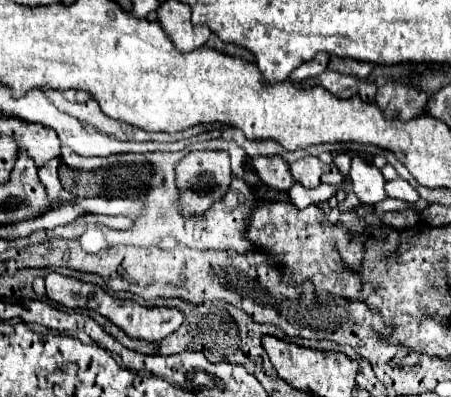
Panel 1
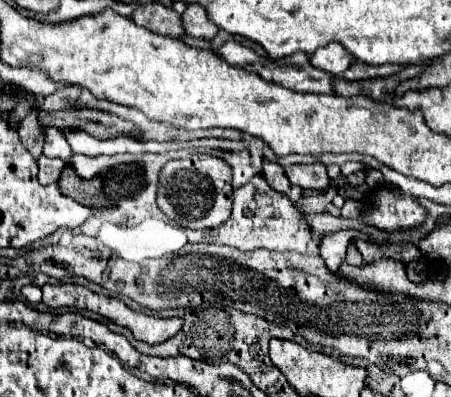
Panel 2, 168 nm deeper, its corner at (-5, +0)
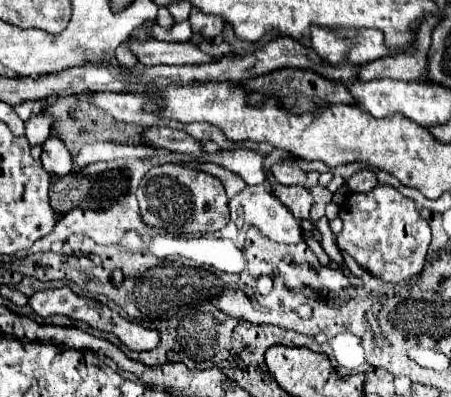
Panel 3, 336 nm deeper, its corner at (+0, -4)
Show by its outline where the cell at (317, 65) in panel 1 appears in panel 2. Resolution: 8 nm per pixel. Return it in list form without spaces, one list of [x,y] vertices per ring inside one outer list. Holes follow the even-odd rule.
[[[335,43],[319,47],[315,51],[315,55],[311,55],[311,63],[317,69],[323,69],[335,77],[339,77],[343,71],[347,71],[353,61],[355,61],[355,57],[351,57],[351,53],[347,53],[341,45],[335,45]]]

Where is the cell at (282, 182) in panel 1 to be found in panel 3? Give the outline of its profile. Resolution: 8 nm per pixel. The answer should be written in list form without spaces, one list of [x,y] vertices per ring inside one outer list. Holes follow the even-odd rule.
[[[268,173],[268,183],[270,183],[274,195],[294,213],[296,219],[310,219],[312,197],[310,197],[310,191],[308,191],[308,189],[278,185],[270,173]]]

